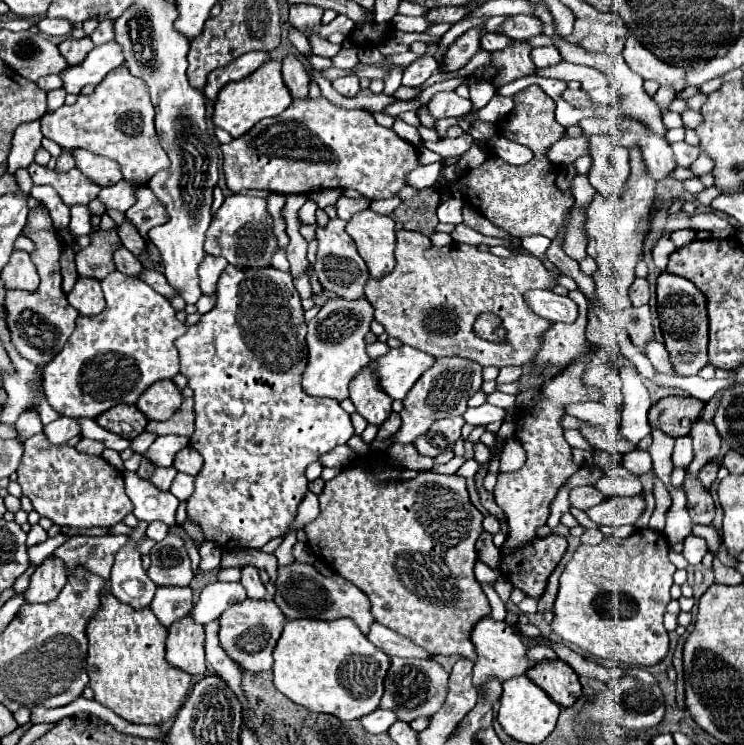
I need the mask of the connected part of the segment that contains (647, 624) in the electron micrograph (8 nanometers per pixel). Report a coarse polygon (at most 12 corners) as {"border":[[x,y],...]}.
{"border":[[669,543],[581,545],[553,631],[601,657],[665,659]]}

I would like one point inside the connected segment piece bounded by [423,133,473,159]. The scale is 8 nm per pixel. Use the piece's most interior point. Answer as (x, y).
(446, 148)

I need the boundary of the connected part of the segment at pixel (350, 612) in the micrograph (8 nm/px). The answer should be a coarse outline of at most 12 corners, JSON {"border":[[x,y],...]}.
{"border":[[311,565],[279,567],[275,603],[287,619],[349,617],[367,635],[369,597]]}

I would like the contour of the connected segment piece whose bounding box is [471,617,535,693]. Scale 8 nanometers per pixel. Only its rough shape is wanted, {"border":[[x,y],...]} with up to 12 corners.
{"border":[[491,617],[471,635],[473,687],[507,681],[535,663],[525,643]]}

